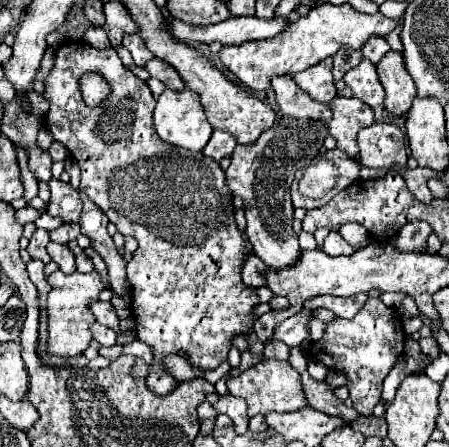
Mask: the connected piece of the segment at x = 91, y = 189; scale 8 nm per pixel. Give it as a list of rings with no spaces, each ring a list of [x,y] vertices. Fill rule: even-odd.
[[[81,40],[61,42],[55,52],[53,68],[45,78],[43,96],[51,104],[45,114],[45,128],[69,150],[71,158],[77,160],[81,168],[79,190],[83,190],[107,214],[109,222],[113,222],[121,234],[129,234],[139,242],[139,248],[127,264],[131,310],[137,322],[137,338],[149,344],[155,352],[155,362],[147,374],[147,386],[155,394],[165,396],[177,386],[177,380],[161,368],[165,354],[187,350],[191,364],[203,370],[217,368],[227,360],[231,340],[253,330],[253,308],[261,304],[257,290],[241,280],[241,268],[253,254],[253,244],[249,244],[247,236],[235,224],[225,172],[215,160],[205,158],[201,152],[181,150],[165,144],[157,136],[153,128],[155,98],[151,90],[147,82],[139,80],[123,66],[113,48],[99,50]],[[85,72],[97,72],[109,82],[111,94],[105,104],[99,104],[97,108],[89,108],[81,98],[79,80]]]

